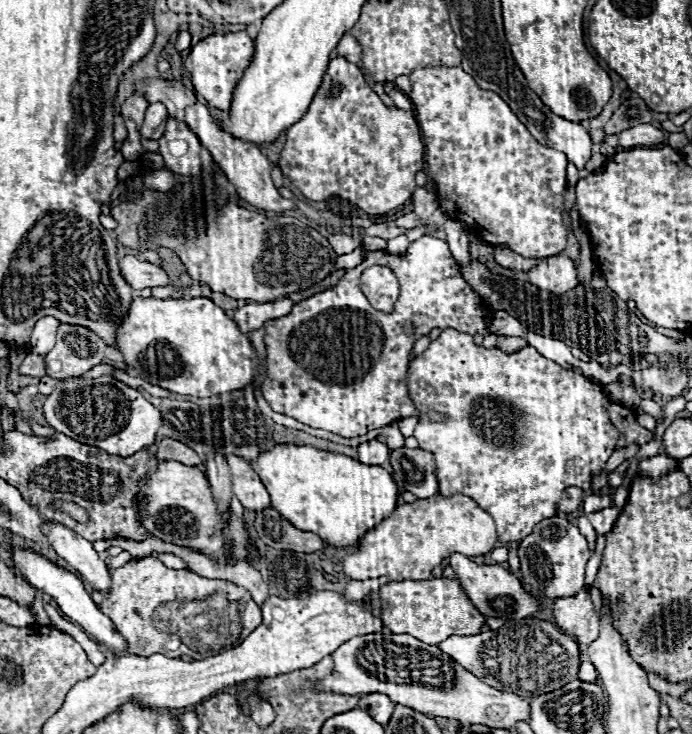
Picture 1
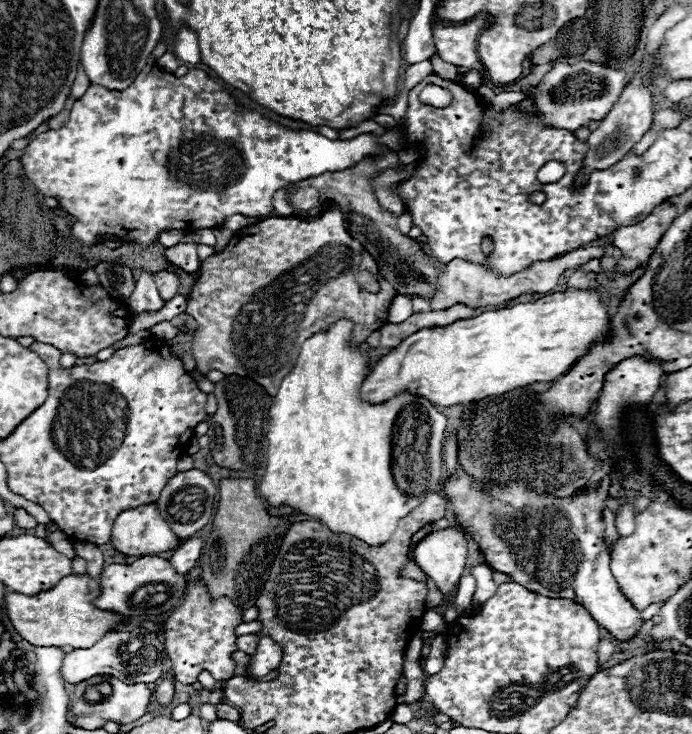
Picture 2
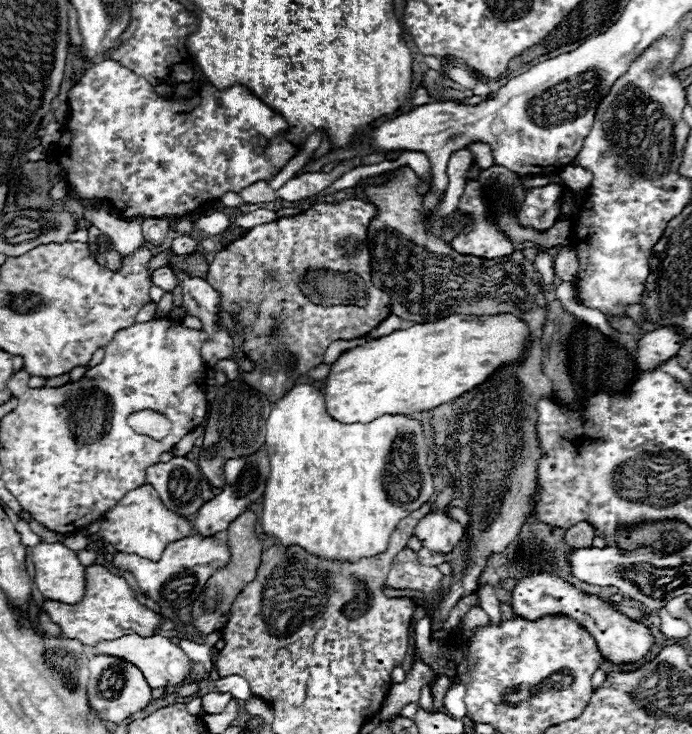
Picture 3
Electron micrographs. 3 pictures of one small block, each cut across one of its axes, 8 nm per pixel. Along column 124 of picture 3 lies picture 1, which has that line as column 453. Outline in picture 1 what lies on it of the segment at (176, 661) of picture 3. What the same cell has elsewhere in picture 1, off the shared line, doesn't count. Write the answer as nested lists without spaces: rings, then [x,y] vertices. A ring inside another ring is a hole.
[[[538,618],[508,620],[498,630],[488,630],[472,636],[450,636],[440,644],[440,650],[468,672],[480,676],[488,686],[512,692],[524,698],[536,698],[544,692],[554,692],[576,678],[580,666],[578,644],[558,630],[554,624]]]

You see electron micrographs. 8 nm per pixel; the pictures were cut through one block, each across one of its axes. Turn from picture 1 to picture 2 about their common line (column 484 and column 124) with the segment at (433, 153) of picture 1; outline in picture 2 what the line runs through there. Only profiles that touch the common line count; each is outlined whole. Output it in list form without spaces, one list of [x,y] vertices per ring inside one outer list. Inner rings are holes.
[[[150,64],[126,90],[112,92],[92,84],[86,94],[74,102],[68,122],[58,130],[40,134],[30,142],[18,162],[38,192],[56,198],[68,214],[76,216],[78,222],[72,226],[72,236],[78,244],[92,248],[104,238],[118,238],[146,248],[158,240],[162,232],[218,228],[234,214],[246,218],[270,216],[272,194],[288,186],[288,182],[306,180],[318,176],[318,172],[350,168],[350,164],[356,164],[362,156],[382,152],[382,146],[400,150],[400,126],[380,138],[360,134],[352,140],[328,140],[316,132],[282,128],[258,112],[242,108],[202,70],[190,70],[186,76],[176,78],[170,72],[162,72],[156,64]]]

